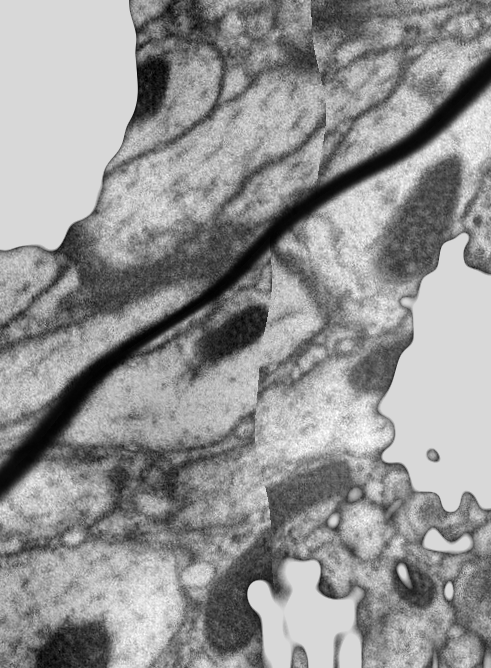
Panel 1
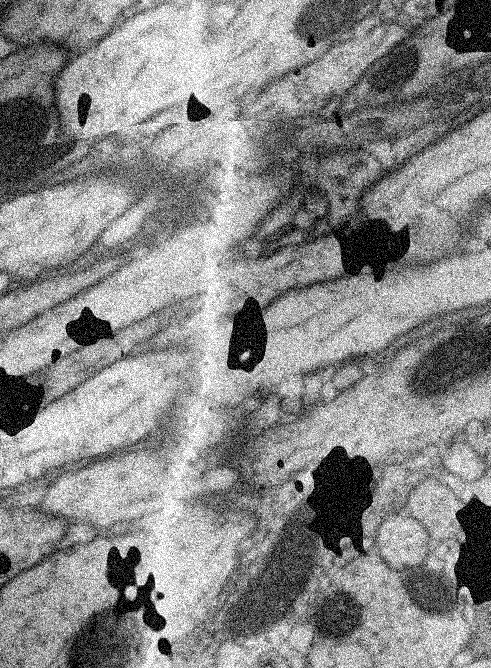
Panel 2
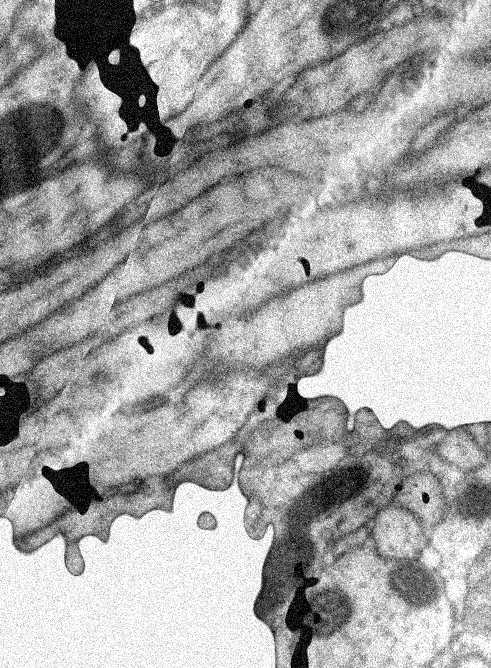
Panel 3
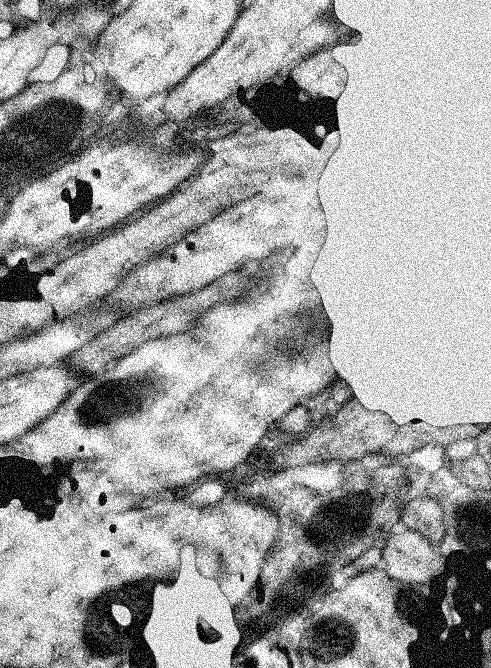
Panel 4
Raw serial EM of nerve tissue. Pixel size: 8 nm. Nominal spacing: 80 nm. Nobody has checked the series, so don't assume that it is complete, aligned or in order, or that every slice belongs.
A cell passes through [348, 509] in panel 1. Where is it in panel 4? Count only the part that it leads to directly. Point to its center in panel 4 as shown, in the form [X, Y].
[409, 559]

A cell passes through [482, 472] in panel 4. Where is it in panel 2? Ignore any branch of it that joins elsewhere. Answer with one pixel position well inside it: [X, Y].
[458, 459]

